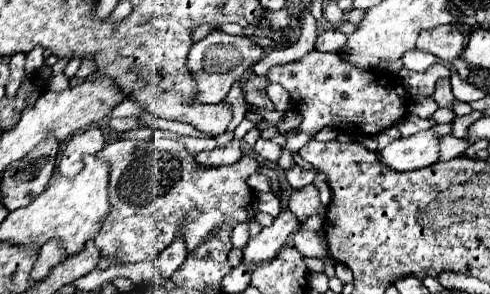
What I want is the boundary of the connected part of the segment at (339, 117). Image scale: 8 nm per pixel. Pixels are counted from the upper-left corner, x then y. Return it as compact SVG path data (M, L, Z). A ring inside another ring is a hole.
M318 50L308 52L296 62L272 68L270 82L282 84L292 98L292 106L304 116L300 126L284 134L286 144L282 146L282 156L276 162L282 172L288 172L296 164L294 154L324 126L332 126L342 132L378 134L380 130L394 126L404 116L408 102L408 92L396 76L388 76L386 72L380 74L380 70L374 68L352 68L352 64L338 54Z

